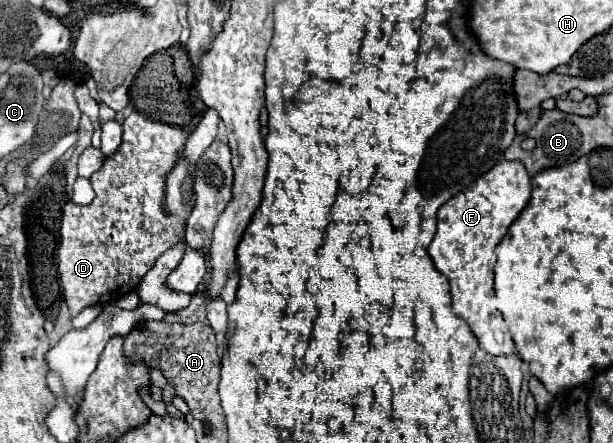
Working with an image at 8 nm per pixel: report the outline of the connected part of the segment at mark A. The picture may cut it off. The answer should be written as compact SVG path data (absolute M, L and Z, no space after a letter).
M145 321L139 327L135 327L127 337L125 337L125 345L123 351L129 359L137 361L145 361L149 367L159 367L165 375L165 379L169 381L169 385L175 389L175 393L179 397L185 399L185 403L191 409L191 415L203 423L211 423L211 425L221 425L223 419L223 409L219 403L219 393L217 393L217 385L219 385L219 359L217 359L217 351L215 351L215 333L209 325L205 323L193 323L193 325L181 325L181 323L167 323L167 321Z

